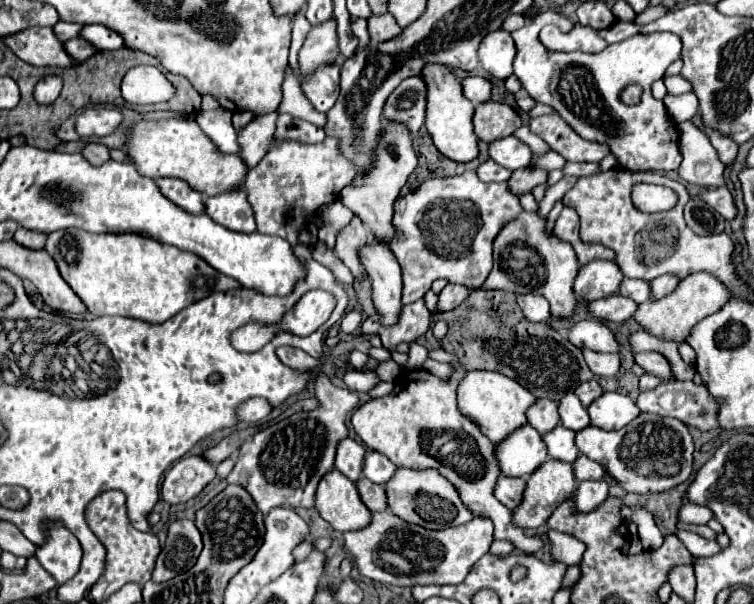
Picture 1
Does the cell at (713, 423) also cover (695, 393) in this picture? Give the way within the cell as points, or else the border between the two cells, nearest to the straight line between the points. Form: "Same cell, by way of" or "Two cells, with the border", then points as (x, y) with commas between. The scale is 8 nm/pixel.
Same cell, by way of (709, 408)

